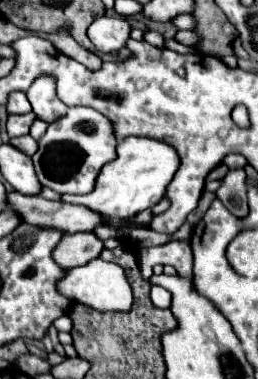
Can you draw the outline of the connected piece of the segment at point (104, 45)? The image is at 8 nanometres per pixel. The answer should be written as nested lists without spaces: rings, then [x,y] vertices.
[[[99,16],[89,26],[89,40],[99,52],[115,52],[125,46],[131,26],[121,16]]]

